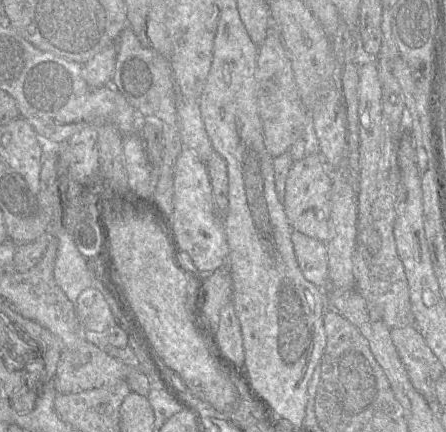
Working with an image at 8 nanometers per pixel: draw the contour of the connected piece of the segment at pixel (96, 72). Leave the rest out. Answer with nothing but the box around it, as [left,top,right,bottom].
[82,42,117,88]

